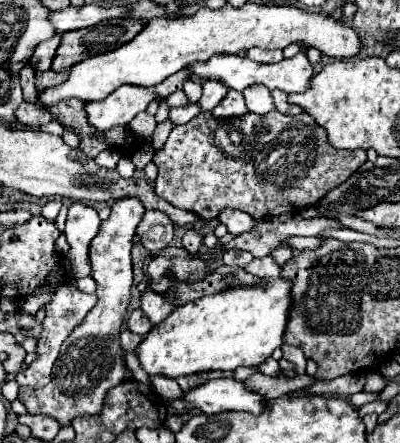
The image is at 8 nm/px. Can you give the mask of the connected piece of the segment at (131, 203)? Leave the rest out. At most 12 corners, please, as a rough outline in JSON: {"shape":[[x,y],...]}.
{"shape":[[121,198],[91,242],[99,302],[71,332],[51,382],[19,388],[61,426],[97,414],[125,380],[119,340],[131,246],[145,208]]}

